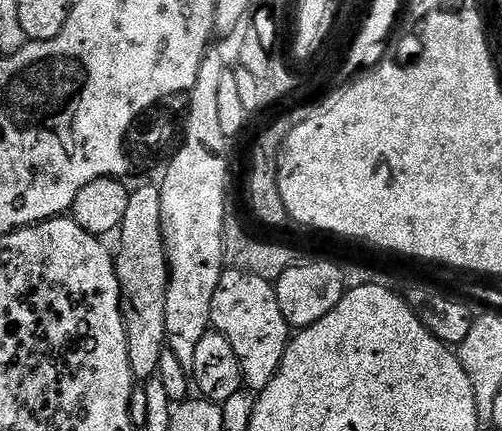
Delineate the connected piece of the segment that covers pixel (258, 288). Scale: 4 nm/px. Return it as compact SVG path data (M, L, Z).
M229 267L220 275L210 314L211 327L223 334L226 342L234 346L234 354L238 354L244 375L244 388L252 391L252 394L258 394L270 386L270 378L274 378L290 339L290 329L282 314L282 306L278 306L273 281Z

